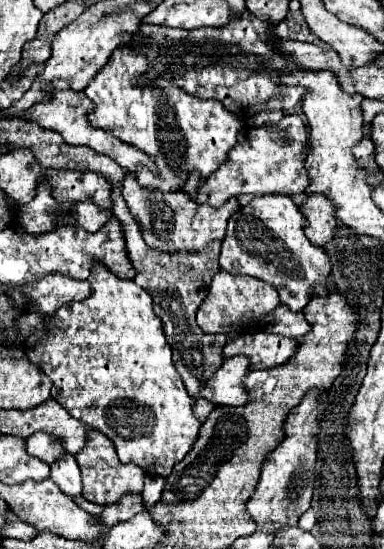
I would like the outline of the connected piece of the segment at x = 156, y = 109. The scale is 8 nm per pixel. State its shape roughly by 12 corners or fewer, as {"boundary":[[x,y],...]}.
{"boundary":[[117,47],[85,87],[93,127],[153,159],[139,185],[181,191],[243,125]]}

